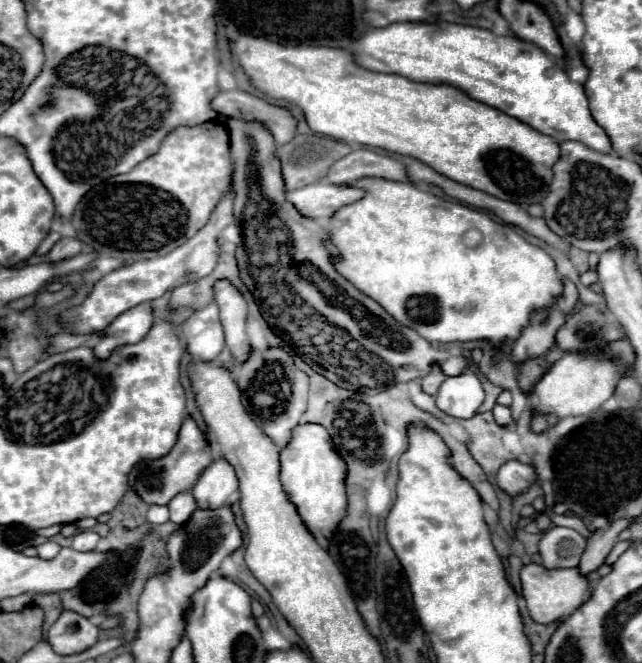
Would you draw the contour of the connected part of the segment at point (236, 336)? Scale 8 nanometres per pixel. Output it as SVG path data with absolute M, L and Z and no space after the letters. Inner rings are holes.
M220 279L214 283L214 301L220 307L226 347L234 355L236 363L244 363L250 355L246 339L246 299L228 279Z

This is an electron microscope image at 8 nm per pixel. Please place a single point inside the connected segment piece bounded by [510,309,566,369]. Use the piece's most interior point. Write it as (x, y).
(538, 339)

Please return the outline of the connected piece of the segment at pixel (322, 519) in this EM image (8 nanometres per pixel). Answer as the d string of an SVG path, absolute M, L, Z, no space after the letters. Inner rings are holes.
M304 423L292 429L290 443L280 451L282 463L282 483L290 501L298 507L300 517L312 533L322 533L324 537L332 537L338 521L346 515L346 461L336 453L336 445L330 433L318 423Z

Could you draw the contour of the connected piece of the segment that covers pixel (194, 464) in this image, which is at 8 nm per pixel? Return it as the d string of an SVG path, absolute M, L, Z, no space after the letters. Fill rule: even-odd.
M188 417L182 423L180 435L178 435L178 443L172 447L172 451L160 459L154 461L142 461L138 463L138 467L130 473L130 487L138 491L138 495L146 501L146 503L158 503L158 505L166 505L176 493L188 491L194 487L196 479L200 477L200 473L212 463L210 457L210 443L204 435L204 431L198 427L198 423Z

